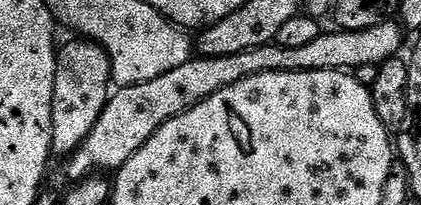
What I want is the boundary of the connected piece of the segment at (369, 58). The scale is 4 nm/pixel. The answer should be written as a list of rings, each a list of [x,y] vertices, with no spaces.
[[[393,21],[381,22],[376,24],[376,28],[366,28],[364,32],[348,32],[340,29],[335,29],[334,34],[319,32],[316,40],[312,40],[312,44],[304,44],[301,48],[280,48],[276,44],[271,44],[260,48],[248,48],[244,52],[236,52],[236,56],[212,56],[211,58],[191,56],[188,64],[180,64],[180,68],[172,68],[172,72],[168,72],[165,76],[159,76],[156,80],[148,80],[148,84],[117,87],[107,100],[104,112],[100,112],[100,120],[96,120],[92,132],[88,132],[88,140],[84,140],[84,144],[80,144],[76,153],[65,159],[66,174],[71,178],[70,182],[75,184],[84,178],[91,177],[95,172],[117,172],[124,164],[128,164],[128,160],[132,160],[132,156],[136,156],[136,152],[140,152],[140,148],[144,148],[144,144],[148,144],[150,137],[168,120],[188,112],[196,104],[208,100],[208,96],[244,80],[248,76],[256,76],[264,72],[320,72],[321,70],[341,70],[360,66],[379,67],[383,62],[395,57],[402,46],[403,27],[397,21],[394,21],[395,23]]]

